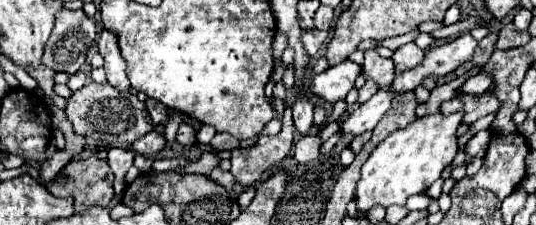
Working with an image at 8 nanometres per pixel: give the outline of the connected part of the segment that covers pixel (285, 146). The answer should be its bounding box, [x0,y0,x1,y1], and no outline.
[231,82,293,187]

